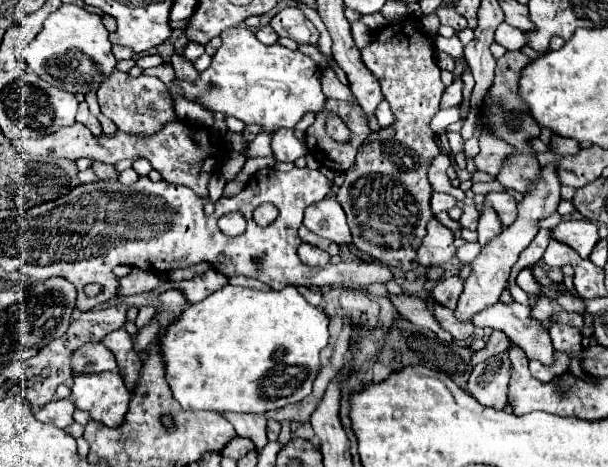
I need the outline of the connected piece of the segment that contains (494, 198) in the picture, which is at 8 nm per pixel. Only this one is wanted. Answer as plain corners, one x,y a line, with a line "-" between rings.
490,192
488,202
492,208
496,208
504,226
510,226
516,220
516,216
518,216
516,200
508,192

